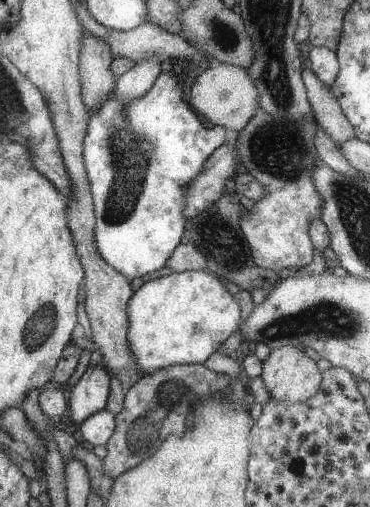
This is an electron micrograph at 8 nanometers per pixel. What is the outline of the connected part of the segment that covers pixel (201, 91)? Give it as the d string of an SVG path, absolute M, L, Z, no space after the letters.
M210 62L195 78L190 90L190 104L211 126L218 125L228 130L242 130L243 126L255 114L260 104L257 86L246 69L236 65Z

